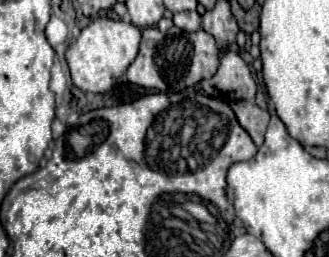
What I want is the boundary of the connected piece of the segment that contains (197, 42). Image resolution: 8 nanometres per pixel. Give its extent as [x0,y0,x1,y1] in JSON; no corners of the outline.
[126,26,218,94]

